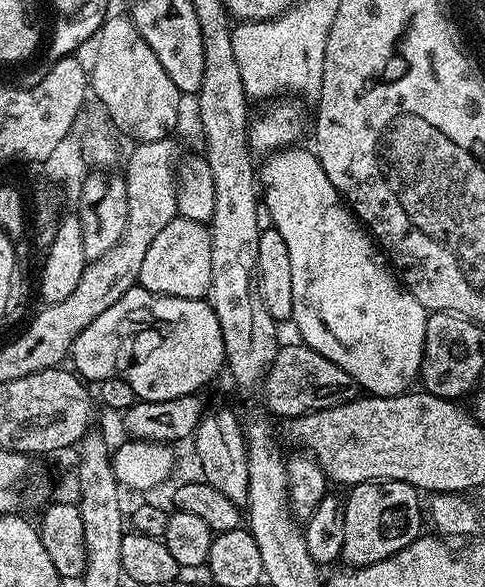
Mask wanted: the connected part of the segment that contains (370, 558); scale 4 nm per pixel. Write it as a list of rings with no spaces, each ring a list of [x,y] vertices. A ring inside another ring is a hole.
[[[361,482],[344,495],[343,552],[340,561],[346,567],[356,568],[379,564],[395,556],[415,539],[422,537],[421,514],[423,518],[422,495],[406,482]]]

